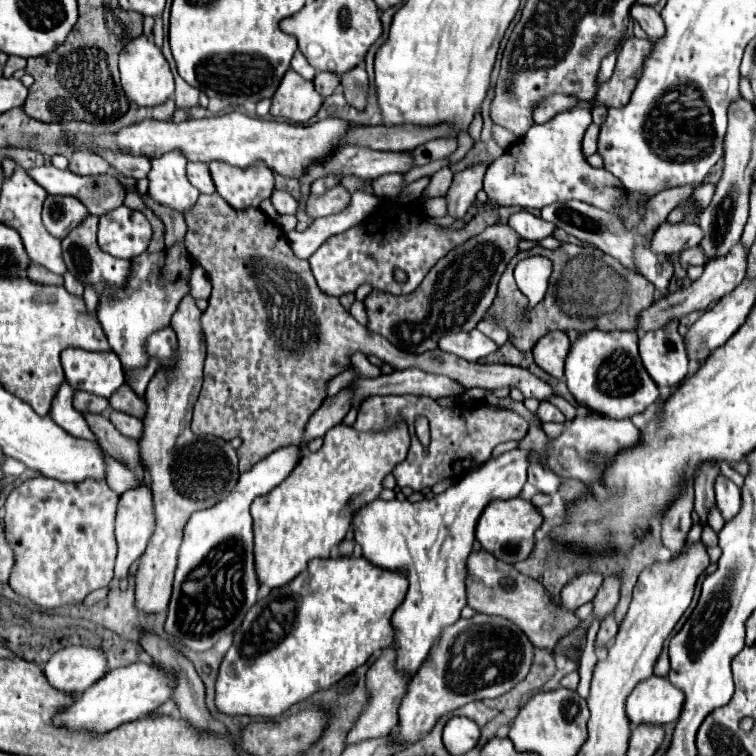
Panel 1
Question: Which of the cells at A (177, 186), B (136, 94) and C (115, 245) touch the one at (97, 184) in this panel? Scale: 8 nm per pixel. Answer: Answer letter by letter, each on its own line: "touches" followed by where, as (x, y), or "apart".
A: apart
B: apart
C: touches (111, 210)

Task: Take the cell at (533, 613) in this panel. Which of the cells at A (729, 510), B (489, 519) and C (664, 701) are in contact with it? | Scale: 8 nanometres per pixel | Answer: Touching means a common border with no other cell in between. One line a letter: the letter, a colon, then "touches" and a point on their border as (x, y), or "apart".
A: apart
B: touches (496, 557)
C: apart

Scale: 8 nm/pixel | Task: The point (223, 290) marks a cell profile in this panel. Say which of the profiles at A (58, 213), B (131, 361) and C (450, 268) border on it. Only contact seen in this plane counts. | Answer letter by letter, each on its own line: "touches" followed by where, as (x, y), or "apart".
A: apart
B: touches (186, 249)
C: touches (395, 345)

